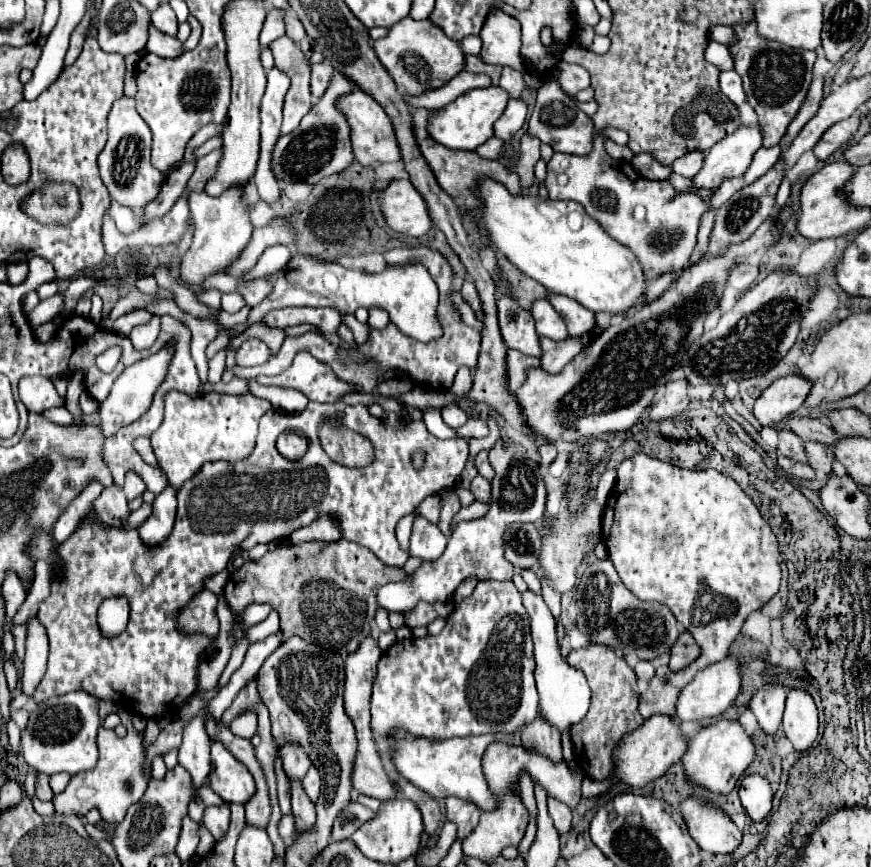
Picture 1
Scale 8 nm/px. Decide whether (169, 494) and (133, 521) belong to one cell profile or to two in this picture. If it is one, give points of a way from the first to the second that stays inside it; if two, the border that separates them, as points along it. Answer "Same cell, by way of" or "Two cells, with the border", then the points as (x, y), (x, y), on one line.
Two cells, with the border (138, 529), (150, 517), (150, 514), (152, 514), (153, 503)

